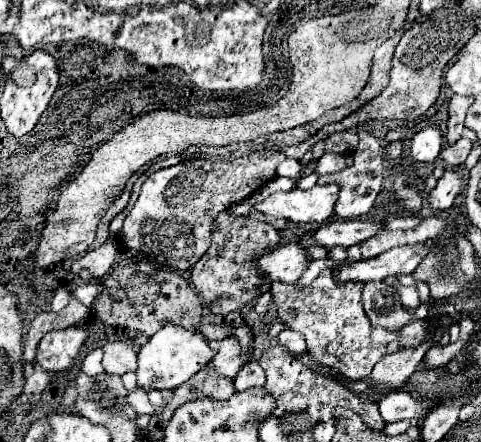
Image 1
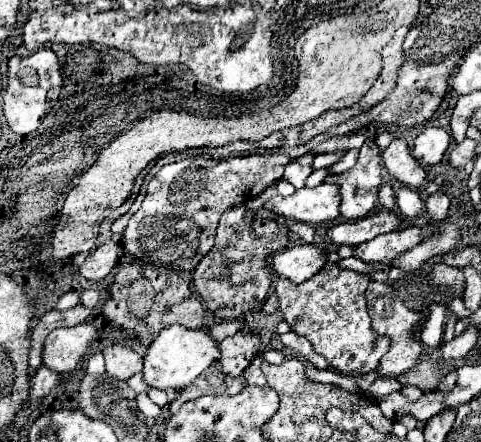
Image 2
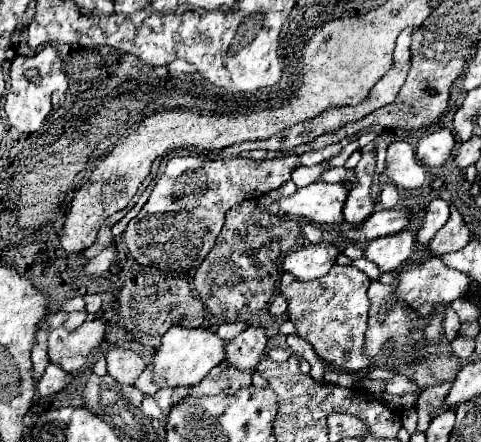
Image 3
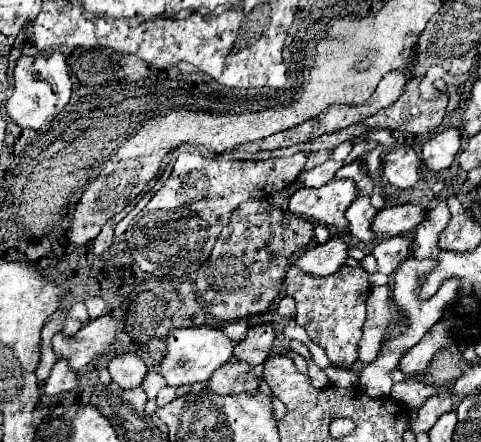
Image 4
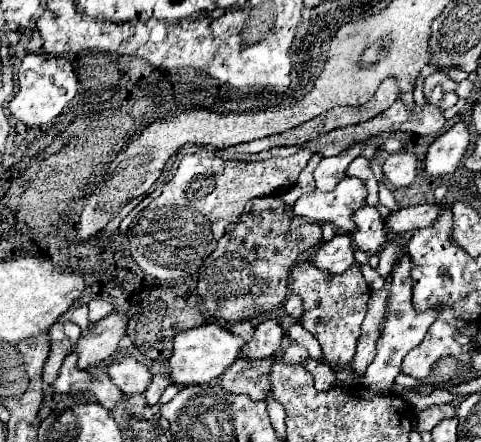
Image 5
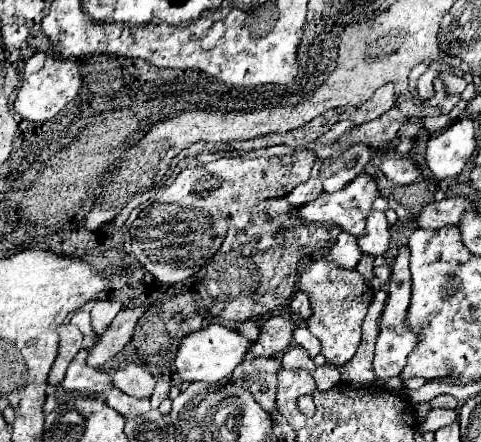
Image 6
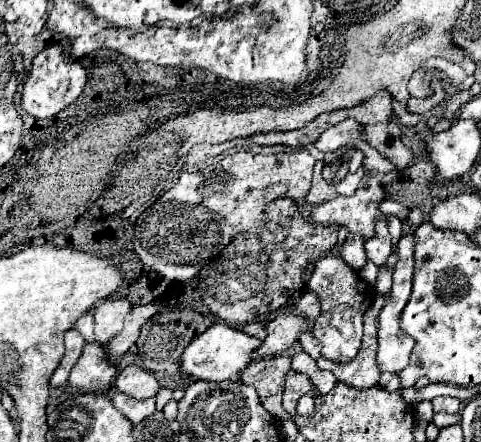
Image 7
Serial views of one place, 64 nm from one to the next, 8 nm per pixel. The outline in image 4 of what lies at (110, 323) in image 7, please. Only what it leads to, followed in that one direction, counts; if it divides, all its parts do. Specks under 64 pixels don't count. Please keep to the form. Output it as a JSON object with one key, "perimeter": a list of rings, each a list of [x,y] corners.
{"perimeter":[[[88,298],[86,300],[86,306],[88,306],[88,314],[90,314],[90,318],[98,318],[98,316],[102,316],[104,314],[104,300],[102,298]]]}

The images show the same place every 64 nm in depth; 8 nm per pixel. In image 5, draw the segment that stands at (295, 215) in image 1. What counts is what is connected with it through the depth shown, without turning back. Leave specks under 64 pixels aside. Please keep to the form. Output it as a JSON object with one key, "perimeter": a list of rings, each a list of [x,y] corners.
{"perimeter":[[[346,176],[330,192],[314,190],[302,194],[292,204],[292,212],[318,224],[334,224],[342,232],[354,232],[356,224],[352,224],[350,216],[364,202],[366,202],[364,182]]]}

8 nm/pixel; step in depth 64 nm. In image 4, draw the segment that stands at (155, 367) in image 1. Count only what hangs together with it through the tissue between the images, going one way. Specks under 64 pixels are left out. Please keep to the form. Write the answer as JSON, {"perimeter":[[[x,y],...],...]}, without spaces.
{"perimeter":[[[200,326],[200,328],[174,328],[166,336],[166,352],[160,360],[160,376],[168,386],[184,386],[184,384],[200,384],[206,382],[216,368],[226,364],[232,358],[234,340],[224,336],[218,328]]]}

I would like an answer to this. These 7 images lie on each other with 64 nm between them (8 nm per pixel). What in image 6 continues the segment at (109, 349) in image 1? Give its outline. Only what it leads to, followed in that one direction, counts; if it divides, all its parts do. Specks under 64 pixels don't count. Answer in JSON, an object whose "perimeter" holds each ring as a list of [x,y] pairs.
{"perimeter":[[[122,362],[112,372],[112,384],[128,396],[148,398],[154,390],[156,378],[150,372],[146,372],[142,366],[134,364],[134,362]]]}

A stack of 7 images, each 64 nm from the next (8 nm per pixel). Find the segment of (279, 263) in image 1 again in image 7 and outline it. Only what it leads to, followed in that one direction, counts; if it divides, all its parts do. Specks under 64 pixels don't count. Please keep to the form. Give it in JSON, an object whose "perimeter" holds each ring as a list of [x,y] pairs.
{"perimeter":[[[348,234],[344,244],[340,246],[340,258],[352,268],[360,270],[366,264],[366,252],[364,252],[364,238],[362,236],[352,236]]]}

